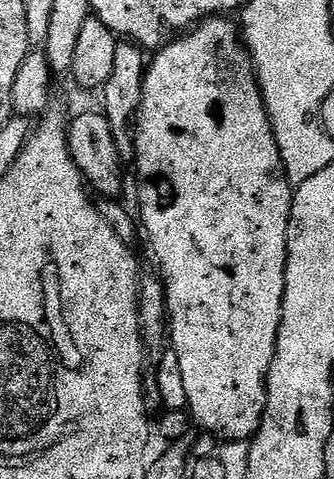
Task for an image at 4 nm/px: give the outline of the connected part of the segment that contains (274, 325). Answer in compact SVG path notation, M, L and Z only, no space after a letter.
M211 16L202 21L200 24L194 25L185 34L179 35L177 38L170 41L168 44L163 44L161 48L153 53L152 59L149 61L146 69L146 77L144 78L144 88L142 97L140 98L140 106L138 107L138 115L136 123L132 128L134 137L134 159L132 167L139 172L138 176L138 208L136 207L137 215L140 217L140 228L150 239L150 248L154 251L154 256L158 259L157 271L160 273L162 282L166 286L166 311L168 313L168 344L176 354L176 359L180 362L180 374L184 377L184 391L188 393L188 402L186 408L189 415L192 417L195 425L199 424L199 429L202 432L211 432L213 436L227 440L250 440L258 427L262 425L262 415L266 409L266 379L270 373L270 367L274 361L274 351L278 345L278 331L282 325L282 299L284 298L284 290L286 289L286 251L288 250L288 222L290 221L290 211L292 210L292 202L294 201L294 193L290 179L286 176L284 170L284 162L280 158L280 150L276 146L276 134L270 125L270 119L266 113L264 106L264 98L262 91L258 85L258 78L254 75L254 62L250 59L250 54L246 50L246 45L240 35L240 28L237 23L234 24L230 18L222 16Z

